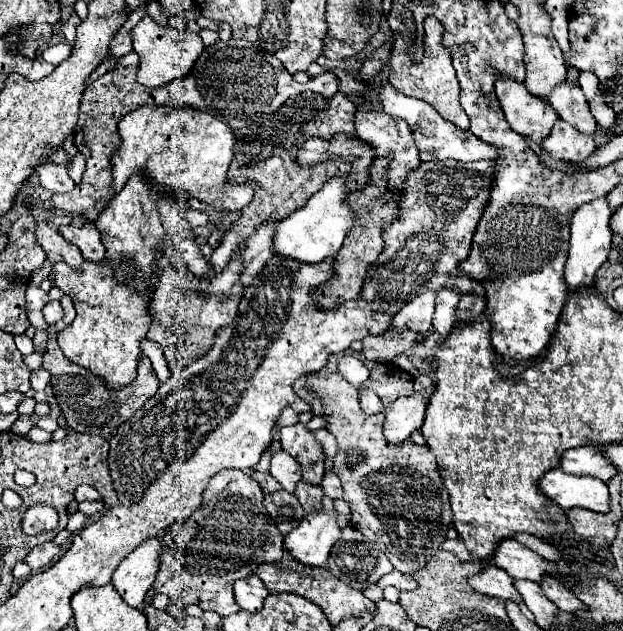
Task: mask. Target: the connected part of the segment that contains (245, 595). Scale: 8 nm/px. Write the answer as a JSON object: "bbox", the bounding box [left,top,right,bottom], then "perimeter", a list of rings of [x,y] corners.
{"bbox":[233,574,269,612],"perimeter":[[[255,574],[235,582],[233,592],[235,592],[237,604],[247,612],[259,612],[263,606],[263,600],[269,596],[269,590],[263,586],[263,582]]]}

